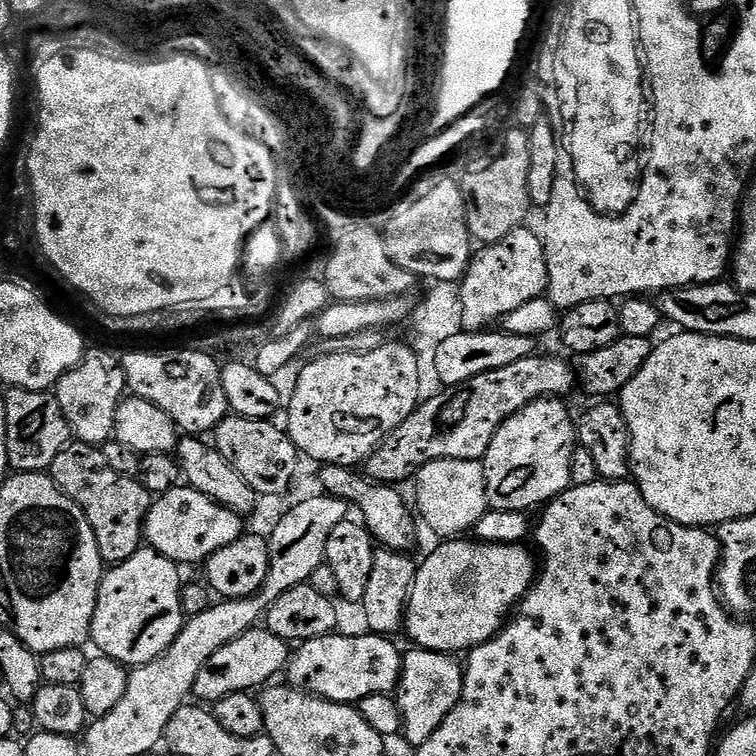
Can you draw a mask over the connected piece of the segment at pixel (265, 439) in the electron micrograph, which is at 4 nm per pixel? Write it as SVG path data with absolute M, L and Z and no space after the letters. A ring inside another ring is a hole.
M230 414L216 427L214 446L218 454L222 454L222 458L226 458L226 462L230 462L242 478L246 478L257 497L282 495L296 476L298 453L294 442L287 431L272 420L255 420Z

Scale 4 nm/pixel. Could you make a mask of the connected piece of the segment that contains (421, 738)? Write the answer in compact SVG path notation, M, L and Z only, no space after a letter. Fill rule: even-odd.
M415 646L409 647L409 649L409 652L403 653L404 665L400 671L400 683L396 685L394 699L400 711L402 740L412 744L411 746L419 746L425 744L432 737L434 730L438 730L438 726L442 726L442 722L446 722L450 710L454 710L454 706L458 706L464 689L464 670L461 661L456 661L459 659L455 655L447 652L431 652Z

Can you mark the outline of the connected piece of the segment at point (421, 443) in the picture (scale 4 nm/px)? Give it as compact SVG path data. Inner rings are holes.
M533 354L510 366L478 374L465 384L445 387L444 392L425 399L368 457L369 481L400 486L403 480L411 481L422 466L435 460L483 461L494 434L522 406L545 398L564 398L571 388L577 387L573 365L556 356Z

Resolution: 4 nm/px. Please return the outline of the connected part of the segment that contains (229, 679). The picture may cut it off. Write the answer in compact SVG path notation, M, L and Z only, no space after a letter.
M257 626L244 632L234 642L222 646L198 670L198 678L194 682L192 691L195 699L200 702L215 702L226 698L226 694L238 694L239 692L252 692L265 687L276 675L287 669L290 659L289 641L278 638L267 627Z

